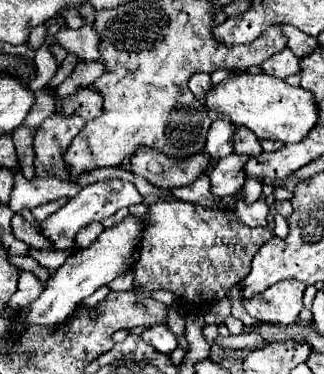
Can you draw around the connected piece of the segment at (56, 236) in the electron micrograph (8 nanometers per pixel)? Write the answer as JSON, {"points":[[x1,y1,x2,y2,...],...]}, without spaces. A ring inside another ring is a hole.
{"points":[[102,180,102,182,96,182,96,184,90,184,86,188,82,188,66,206,62,206,58,212,54,212,50,218,46,218,44,222,40,222,40,232,52,240,54,248,70,248,74,246,74,234,92,224,92,222,98,222,102,218,108,218,112,216,116,210,120,208,130,208,134,204,140,204,144,198,142,194,136,190,136,186,132,182,126,182,126,180]]}

